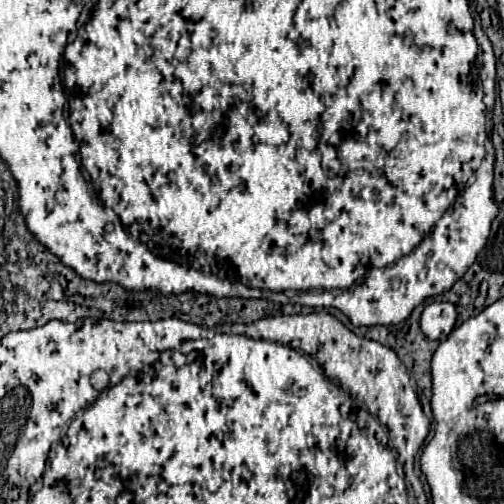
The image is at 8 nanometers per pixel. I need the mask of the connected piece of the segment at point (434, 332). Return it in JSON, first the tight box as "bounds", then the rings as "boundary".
{"bounds":[420,301,456,339],"boundary":[[[432,301],[424,307],[420,327],[428,339],[446,337],[456,323],[456,307],[450,301]]]}

